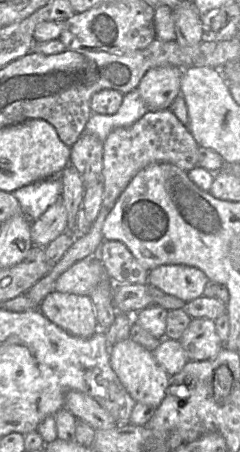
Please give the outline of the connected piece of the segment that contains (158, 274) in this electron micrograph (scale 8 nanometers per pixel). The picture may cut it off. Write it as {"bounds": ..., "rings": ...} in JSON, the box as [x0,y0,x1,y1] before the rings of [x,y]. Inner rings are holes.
{"bounds":[148,265,208,303],"rings":[[[162,265],[149,271],[148,284],[185,303],[203,296],[208,282],[203,271],[188,265]]]}

